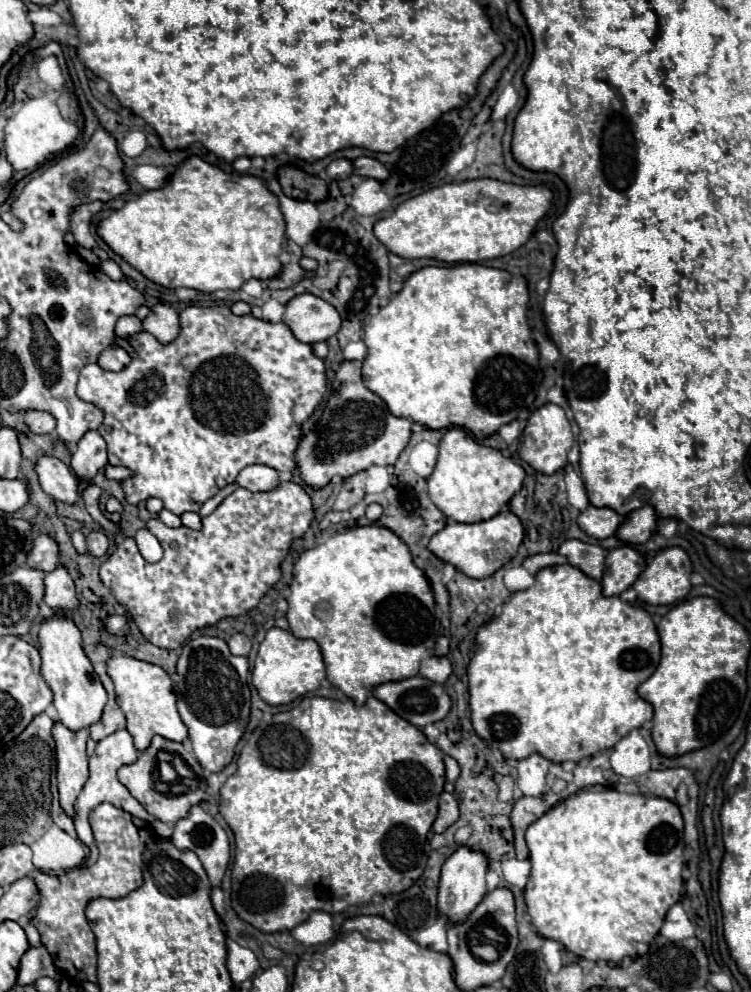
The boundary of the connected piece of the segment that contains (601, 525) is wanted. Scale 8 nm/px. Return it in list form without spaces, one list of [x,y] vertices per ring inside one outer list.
[[[589,506],[585,512],[581,512],[577,522],[583,532],[587,532],[589,536],[593,536],[597,540],[603,540],[603,538],[613,536],[625,520],[627,520],[627,516],[621,516],[611,508]]]

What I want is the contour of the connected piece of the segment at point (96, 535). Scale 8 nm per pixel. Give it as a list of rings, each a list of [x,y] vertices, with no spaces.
[[[91,532],[87,536],[87,548],[89,548],[89,552],[93,556],[99,556],[99,558],[105,556],[107,554],[107,548],[109,548],[107,534],[103,534],[103,532]]]

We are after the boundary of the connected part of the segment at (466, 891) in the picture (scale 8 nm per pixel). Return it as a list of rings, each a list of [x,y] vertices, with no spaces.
[[[459,846],[443,864],[441,868],[441,882],[439,882],[439,914],[451,918],[463,918],[463,914],[471,914],[475,906],[481,902],[483,894],[487,892],[485,874],[489,868],[489,858],[485,852]]]

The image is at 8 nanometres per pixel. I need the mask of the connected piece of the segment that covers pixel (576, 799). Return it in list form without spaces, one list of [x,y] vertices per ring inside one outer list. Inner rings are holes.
[[[603,790],[603,792],[577,792],[559,802],[555,808],[551,808],[539,822],[533,822],[527,828],[527,846],[529,846],[529,860],[531,860],[531,878],[525,886],[525,904],[527,912],[531,916],[533,926],[539,930],[541,936],[561,942],[569,952],[573,952],[579,958],[593,960],[593,962],[621,962],[625,956],[635,958],[637,956],[637,944],[645,942],[649,944],[661,930],[667,910],[679,902],[681,888],[683,888],[683,818],[681,810],[675,802],[659,798],[659,796],[647,796],[647,794],[629,794],[629,792],[617,792],[617,790]]]

